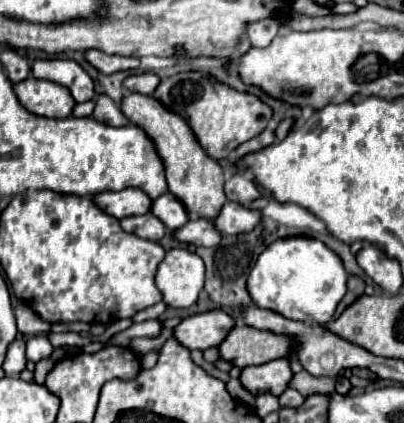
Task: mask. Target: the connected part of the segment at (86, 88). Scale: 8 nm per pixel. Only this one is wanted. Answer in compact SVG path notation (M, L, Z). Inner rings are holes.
M53 59L53 61L33 61L33 77L47 79L67 87L77 103L93 99L93 79L81 69L77 61L71 59Z

